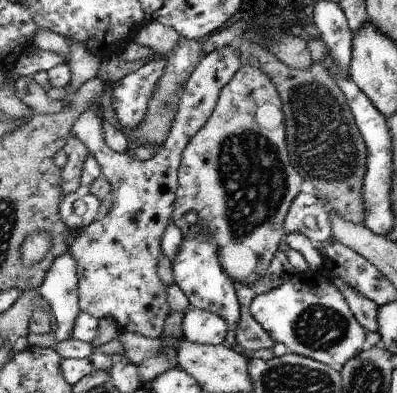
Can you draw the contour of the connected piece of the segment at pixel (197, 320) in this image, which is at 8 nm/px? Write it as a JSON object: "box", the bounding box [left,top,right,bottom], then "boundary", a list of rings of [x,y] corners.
{"box":[182,307,228,344],"boundary":[[[191,307],[182,319],[183,337],[196,344],[221,344],[228,325],[220,315]]]}

